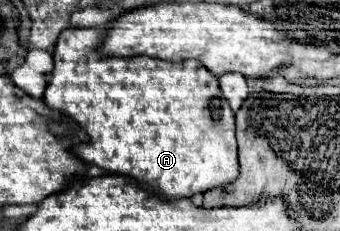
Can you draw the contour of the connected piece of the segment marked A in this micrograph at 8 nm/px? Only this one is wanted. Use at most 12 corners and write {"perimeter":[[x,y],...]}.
{"perimeter":[[67,27],[43,101],[83,161],[165,199],[239,175],[199,61],[107,57]]}

